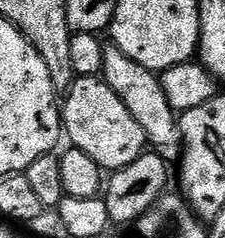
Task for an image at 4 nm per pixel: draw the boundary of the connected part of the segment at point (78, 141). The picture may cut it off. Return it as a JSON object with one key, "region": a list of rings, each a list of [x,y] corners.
{"region":[[[75,76],[72,87],[65,90],[64,100],[60,105],[62,127],[65,136],[70,137],[69,144],[75,149],[84,151],[84,155],[92,155],[103,171],[113,171],[128,167],[128,163],[136,163],[142,153],[147,152],[148,142],[144,135],[144,127],[132,119],[128,107],[108,87],[108,83],[97,77]]]}

